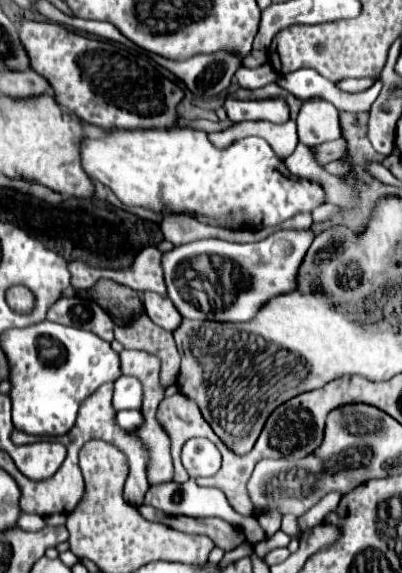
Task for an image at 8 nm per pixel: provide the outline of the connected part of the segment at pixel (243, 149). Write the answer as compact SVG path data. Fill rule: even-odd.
M173 128L173 130L113 130L103 138L81 142L81 162L89 178L99 180L127 206L143 206L155 212L201 212L213 218L235 218L247 220L249 228L267 228L285 222L297 212L311 212L325 202L323 190L309 180L303 180L291 174L283 160L275 156L271 146L261 138L243 138L231 144L225 150L215 148L205 132L191 128Z

